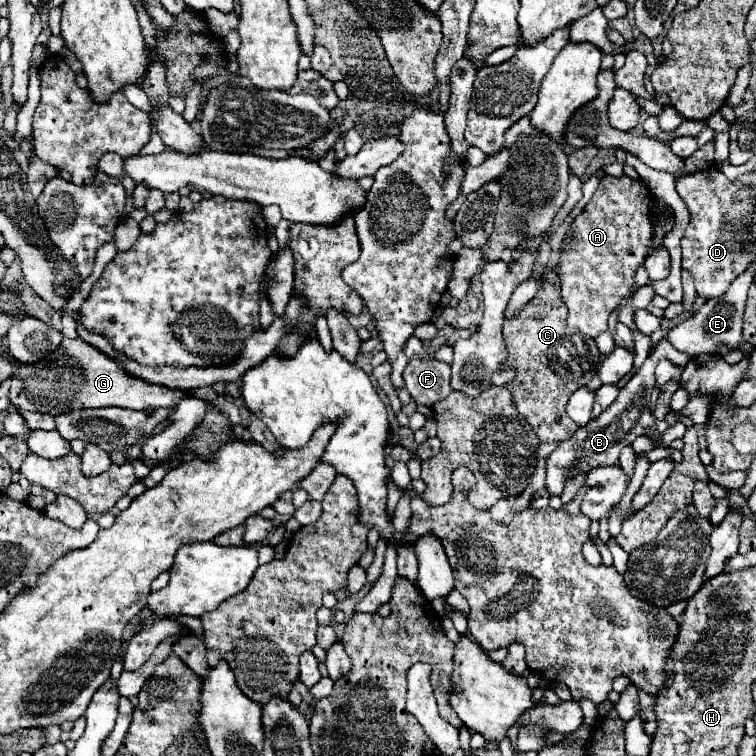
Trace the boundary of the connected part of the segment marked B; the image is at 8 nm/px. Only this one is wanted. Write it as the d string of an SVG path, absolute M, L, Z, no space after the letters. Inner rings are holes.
M667 337L659 339L655 343L655 349L649 353L645 363L641 365L641 369L621 389L619 397L599 417L591 419L585 427L579 427L569 439L559 441L557 449L545 459L547 491L549 491L549 495L561 495L563 481L567 477L575 477L577 473L595 469L595 465L613 465L619 459L621 447L627 445L627 443L633 443L635 437L647 435L647 437L655 437L657 439L655 417L649 413L647 403L649 403L649 395L651 395L653 385L655 385L655 367L659 365L661 359L669 359L675 365L687 365L687 361L691 357L687 357L685 353L675 351L675 347L667 341ZM651 419L653 419L653 433L651 433Z

